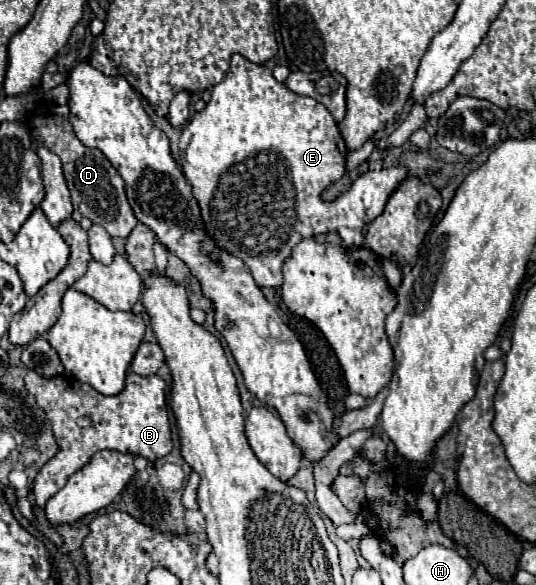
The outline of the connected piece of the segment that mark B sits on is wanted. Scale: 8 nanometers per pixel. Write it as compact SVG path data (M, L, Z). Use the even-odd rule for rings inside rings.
M28 372L24 382L26 390L38 400L38 404L52 420L54 436L60 444L60 452L42 466L32 482L30 496L34 500L34 506L38 508L44 508L46 500L54 496L66 484L66 480L86 464L86 458L90 458L98 450L108 448L122 454L136 454L150 462L172 452L172 432L164 394L166 382L160 376L138 376L134 372L128 372L124 390L116 396L102 396L90 386L72 390L70 380L44 380L36 372Z

